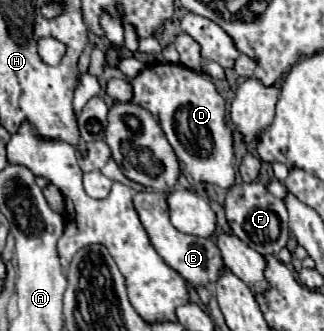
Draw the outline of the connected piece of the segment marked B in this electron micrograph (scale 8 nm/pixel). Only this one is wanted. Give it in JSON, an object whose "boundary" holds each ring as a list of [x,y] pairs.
{"boundary":[[[137,192],[133,196],[133,204],[139,212],[139,218],[151,238],[153,248],[157,250],[157,254],[165,260],[165,264],[169,268],[173,268],[189,286],[207,286],[213,280],[217,280],[217,276],[221,276],[221,268],[223,268],[223,260],[221,260],[221,252],[215,244],[215,240],[211,238],[199,238],[199,236],[189,236],[179,232],[171,220],[169,220],[169,208],[167,208],[167,196],[159,194],[159,192]]]}

